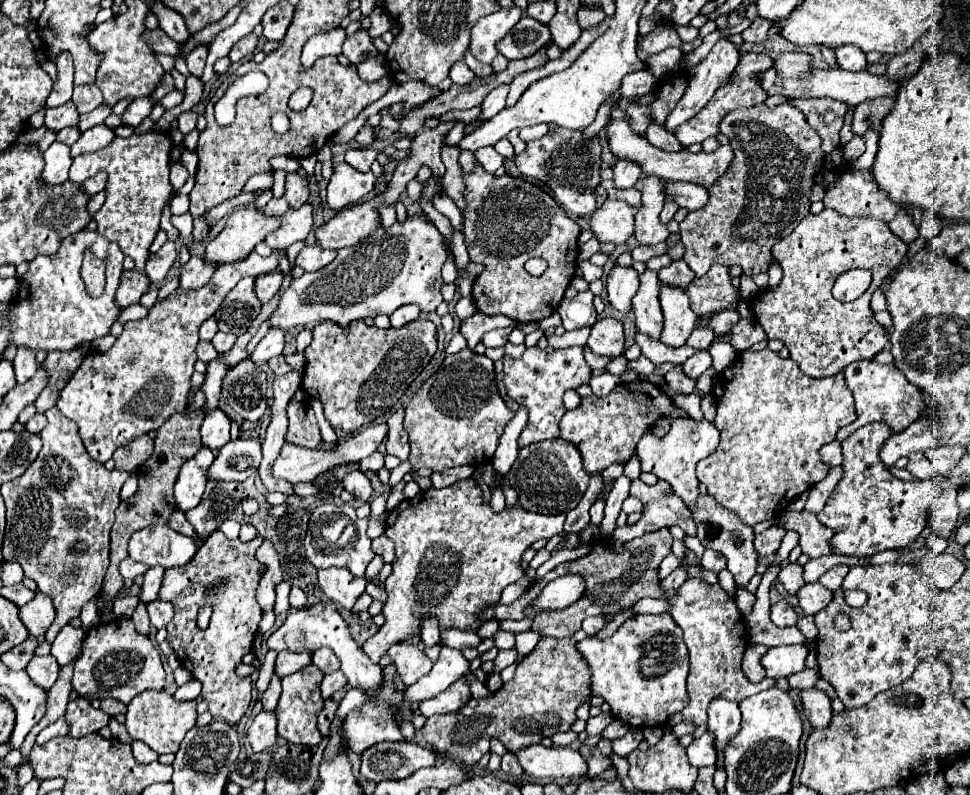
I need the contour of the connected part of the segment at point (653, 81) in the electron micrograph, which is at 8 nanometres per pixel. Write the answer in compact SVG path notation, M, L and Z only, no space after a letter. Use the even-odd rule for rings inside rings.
M641 69L623 77L619 93L623 97L641 97L645 93L651 93L655 85L657 85L657 77L649 69Z

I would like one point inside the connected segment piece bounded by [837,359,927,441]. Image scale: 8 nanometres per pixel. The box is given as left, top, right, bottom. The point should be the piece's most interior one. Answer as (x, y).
(881, 393)

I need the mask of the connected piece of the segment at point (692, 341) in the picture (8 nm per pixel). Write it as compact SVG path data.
M697 327L697 329L691 333L691 337L689 337L687 345L695 347L695 349L707 349L707 347L711 345L711 341L713 341L713 339L715 339L715 331L713 331L713 329Z

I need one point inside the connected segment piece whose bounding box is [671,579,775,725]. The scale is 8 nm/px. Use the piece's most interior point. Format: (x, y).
(715, 633)

